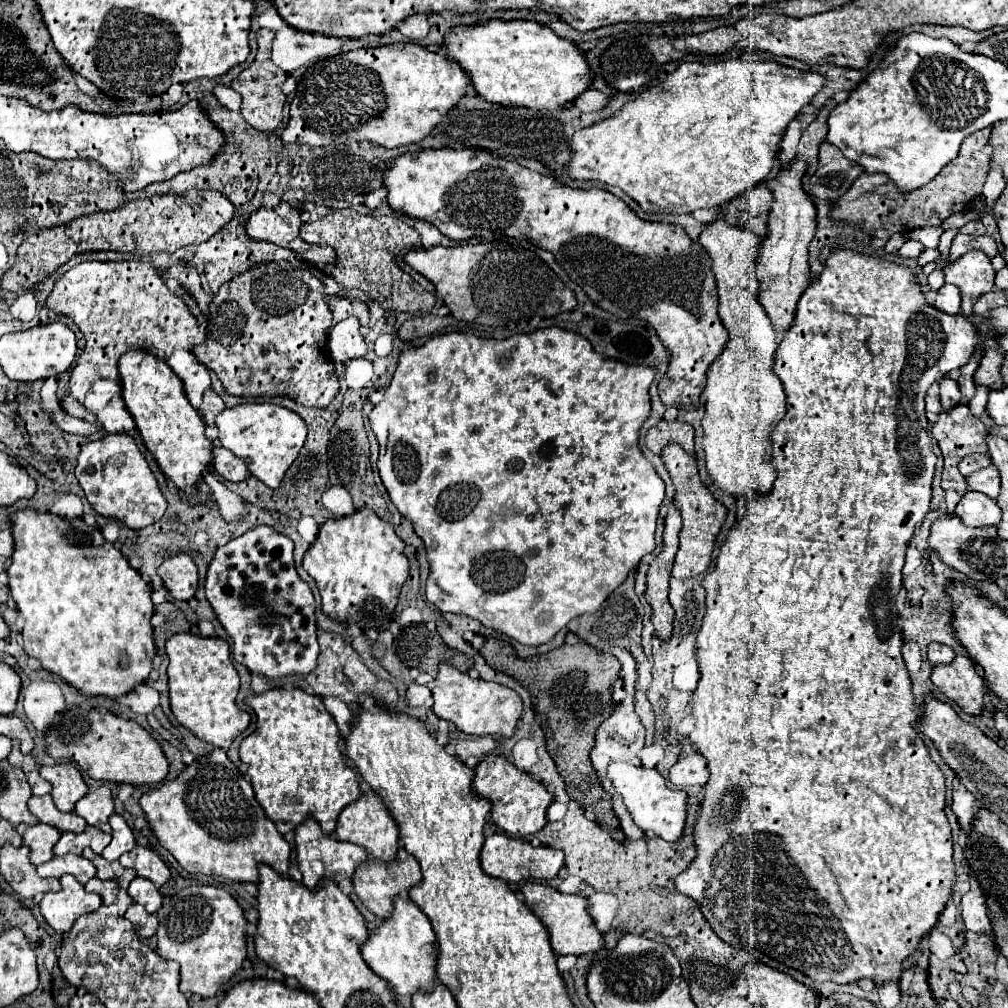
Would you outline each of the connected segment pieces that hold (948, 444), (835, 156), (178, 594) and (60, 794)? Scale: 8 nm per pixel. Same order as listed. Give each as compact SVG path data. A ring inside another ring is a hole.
M959 405L959 407L951 409L951 411L941 411L939 413L939 419L931 427L931 433L937 439L937 445L941 449L941 455L945 459L941 487L943 489L955 489L957 493L965 495L967 493L967 487L963 485L963 475L959 473L957 465L959 465L959 461L963 457L967 457L971 453L985 453L987 451L987 445L985 445L987 429L985 429L985 425L971 413L971 409L967 405Z
M825 141L819 147L819 169L811 177L813 195L837 201L849 191L849 187L861 173L863 173L861 165L849 161L835 145Z
M185 553L165 559L159 567L159 577L163 585L177 601L189 601L197 589L197 567L193 559Z
M59 763L53 767L41 767L41 777L51 781L51 797L59 811L67 813L75 809L75 803L87 795L87 785L73 763Z

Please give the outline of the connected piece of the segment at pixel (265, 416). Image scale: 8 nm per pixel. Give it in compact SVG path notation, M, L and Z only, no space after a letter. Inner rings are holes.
M249 403L225 409L217 415L215 425L219 429L219 443L245 459L251 475L269 487L281 485L285 471L297 459L307 437L307 425L297 413L271 403Z

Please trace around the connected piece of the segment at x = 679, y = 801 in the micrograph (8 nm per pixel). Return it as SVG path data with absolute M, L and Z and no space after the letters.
M611 763L607 767L607 777L613 783L615 791L621 795L633 821L647 835L655 835L665 841L679 841L681 839L681 833L685 827L685 815L687 815L687 793L685 791L669 789L657 769L635 767L629 763Z

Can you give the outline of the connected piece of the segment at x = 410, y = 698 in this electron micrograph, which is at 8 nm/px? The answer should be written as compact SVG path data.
M411 683L407 687L407 693L405 693L405 699L407 699L407 705L409 707L421 707L427 703L427 699L431 697L431 691L427 685L417 685L417 683Z

